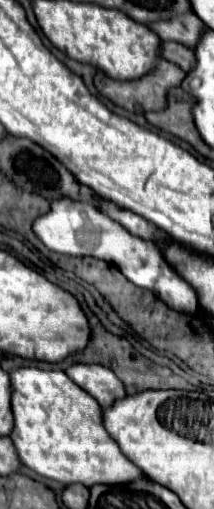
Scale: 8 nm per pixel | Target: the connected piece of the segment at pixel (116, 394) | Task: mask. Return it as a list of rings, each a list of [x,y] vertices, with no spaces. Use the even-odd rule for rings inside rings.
[[[74,365],[66,371],[66,375],[86,393],[90,393],[104,409],[126,397],[122,381],[102,365]]]

